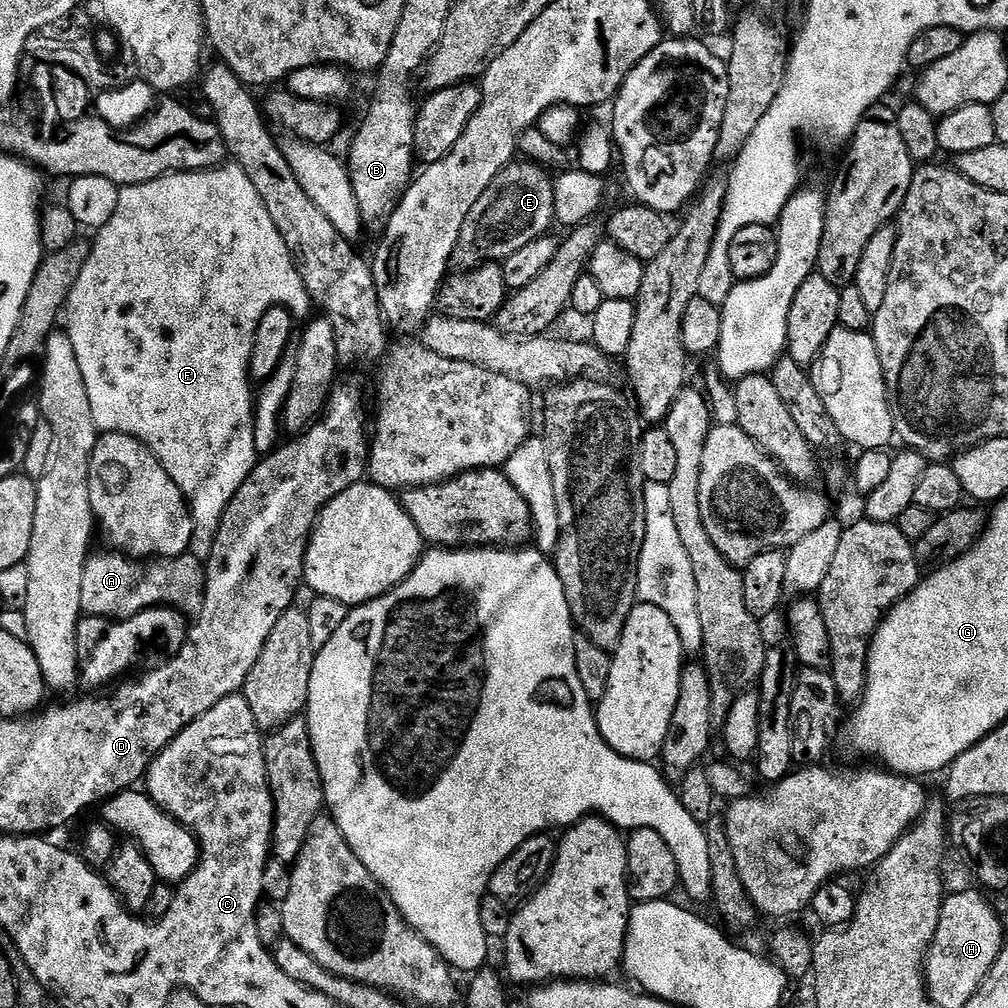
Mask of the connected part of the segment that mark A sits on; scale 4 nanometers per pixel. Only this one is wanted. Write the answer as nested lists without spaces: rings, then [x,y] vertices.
[[[112,550],[105,553],[105,556],[89,555],[86,562],[86,570],[82,574],[83,615],[125,620],[147,608],[177,608],[185,614],[195,614],[202,610],[205,561],[191,554],[133,558]]]

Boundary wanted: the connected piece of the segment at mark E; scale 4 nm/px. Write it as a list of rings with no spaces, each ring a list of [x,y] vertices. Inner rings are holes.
[[[513,162],[490,182],[486,194],[474,202],[474,210],[458,234],[458,246],[452,264],[460,270],[480,268],[483,264],[503,262],[514,250],[522,250],[526,242],[549,235],[556,220],[556,185],[553,177],[539,164]]]

